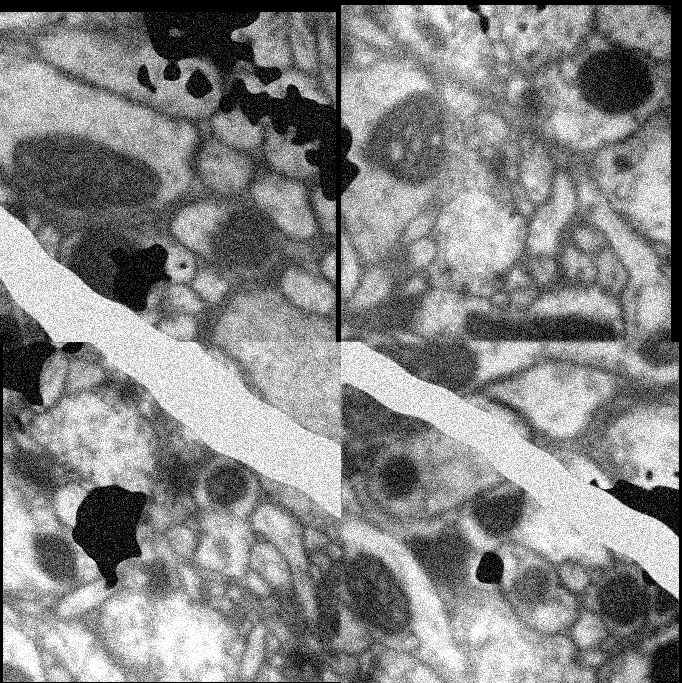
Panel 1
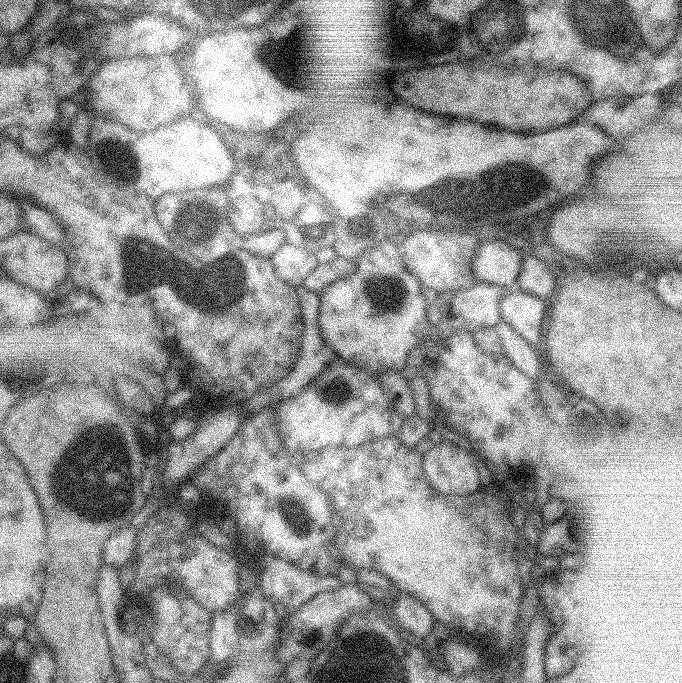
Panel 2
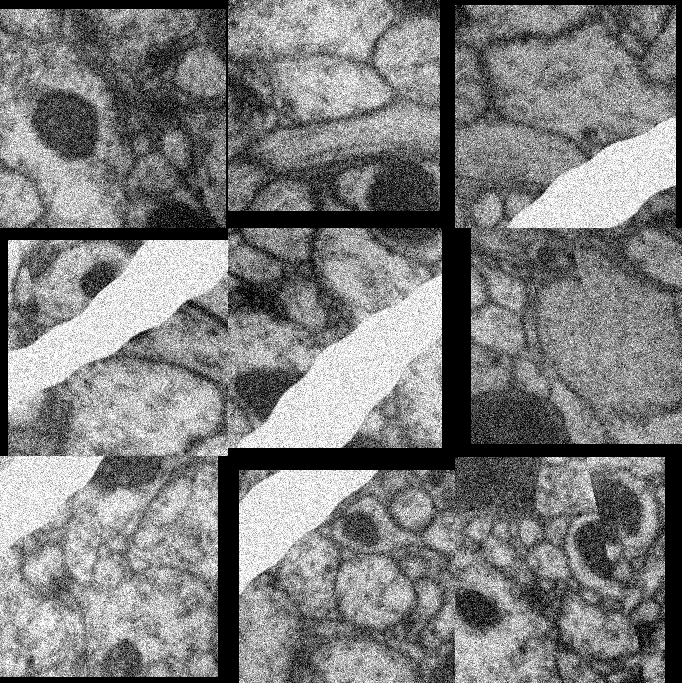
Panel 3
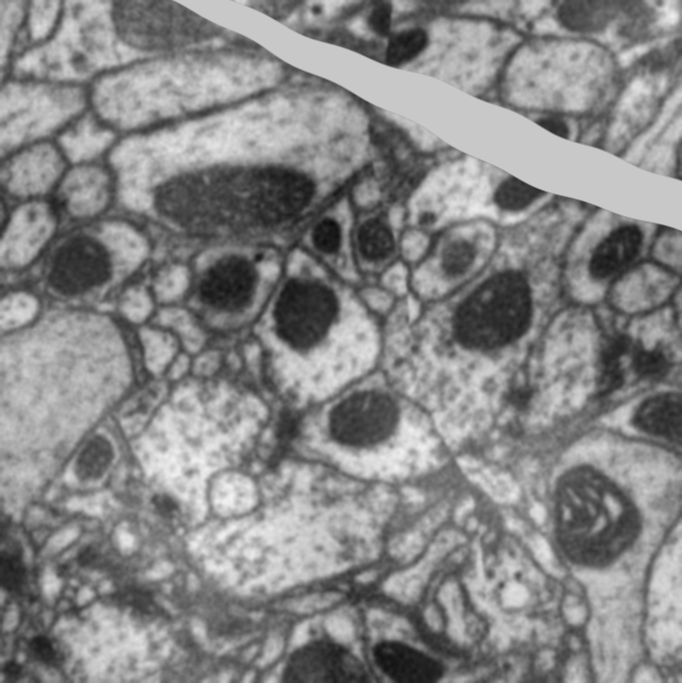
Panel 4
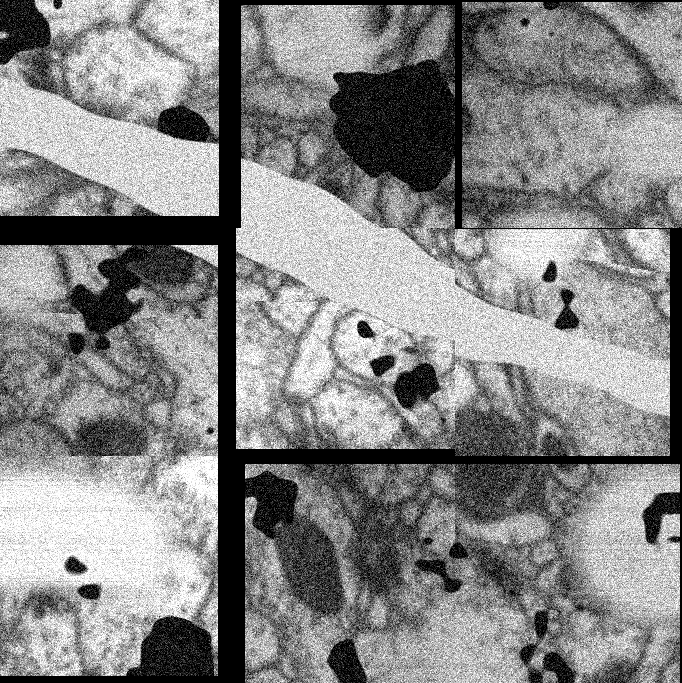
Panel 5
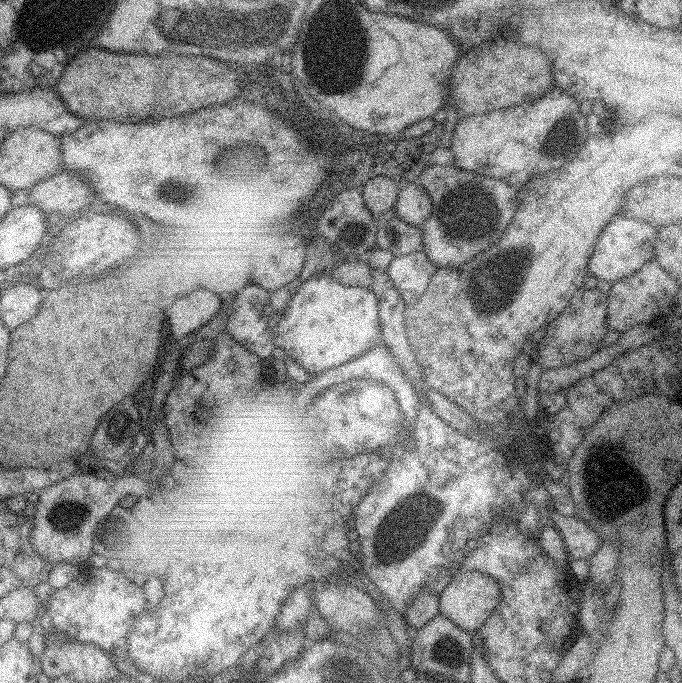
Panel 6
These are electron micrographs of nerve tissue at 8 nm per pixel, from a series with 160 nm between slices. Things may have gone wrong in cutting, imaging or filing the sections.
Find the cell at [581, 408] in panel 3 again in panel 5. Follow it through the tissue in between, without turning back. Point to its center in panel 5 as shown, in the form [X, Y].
[555, 451]

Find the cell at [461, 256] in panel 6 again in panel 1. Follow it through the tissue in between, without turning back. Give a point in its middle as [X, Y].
[534, 586]

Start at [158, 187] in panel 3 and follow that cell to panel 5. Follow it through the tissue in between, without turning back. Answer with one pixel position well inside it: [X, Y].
[375, 652]

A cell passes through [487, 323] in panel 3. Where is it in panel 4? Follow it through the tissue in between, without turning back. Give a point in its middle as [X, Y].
[158, 347]

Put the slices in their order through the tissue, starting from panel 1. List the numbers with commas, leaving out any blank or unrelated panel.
1, 4, 2, 6, 5, 3

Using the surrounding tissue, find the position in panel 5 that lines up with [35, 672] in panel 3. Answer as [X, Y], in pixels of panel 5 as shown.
[13, 668]

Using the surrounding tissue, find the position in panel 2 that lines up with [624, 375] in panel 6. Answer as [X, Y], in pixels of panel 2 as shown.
[76, 367]

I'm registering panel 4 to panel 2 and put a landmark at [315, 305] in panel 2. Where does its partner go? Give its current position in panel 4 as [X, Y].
[373, 324]

